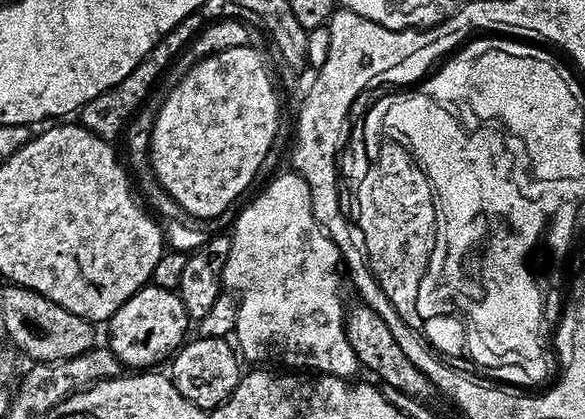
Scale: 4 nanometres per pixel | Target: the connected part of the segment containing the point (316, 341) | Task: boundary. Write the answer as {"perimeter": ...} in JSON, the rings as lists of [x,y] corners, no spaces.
{"perimeter":[[[295,172],[287,173],[270,179],[265,184],[264,191],[237,216],[236,227],[230,230],[232,243],[230,244],[230,256],[225,264],[228,268],[228,280],[223,285],[233,291],[238,290],[240,292],[240,294],[238,293],[239,310],[237,312],[234,338],[241,347],[244,346],[246,348],[254,348],[255,346],[267,347],[271,344],[270,350],[278,350],[280,362],[283,365],[288,365],[285,367],[289,369],[350,378],[354,376],[352,374],[356,370],[359,371],[359,360],[353,349],[350,348],[350,344],[344,346],[344,342],[340,342],[340,330],[344,327],[345,314],[336,314],[336,294],[332,294],[332,274],[328,274],[328,270],[332,270],[332,262],[340,266],[342,259],[334,242],[330,240],[326,231],[320,227],[318,220],[314,220],[314,208],[310,208],[310,184],[306,184],[306,180],[302,180],[300,174]]]}

